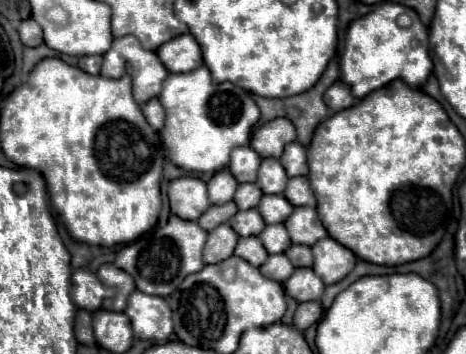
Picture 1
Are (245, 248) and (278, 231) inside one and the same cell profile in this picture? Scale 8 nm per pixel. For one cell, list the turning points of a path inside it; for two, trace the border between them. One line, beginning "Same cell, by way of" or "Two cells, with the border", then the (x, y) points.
Two cells, with the border (258, 236), (258, 238), (261, 240), (261, 243), (263, 244), (263, 247), (265, 247), (265, 249), (270, 254)

